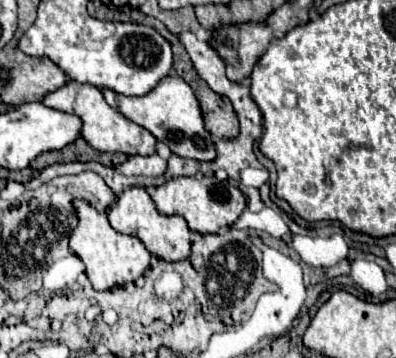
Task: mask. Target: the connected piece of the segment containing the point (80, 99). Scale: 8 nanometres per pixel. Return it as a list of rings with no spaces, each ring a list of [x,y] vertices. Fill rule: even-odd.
[[[69,79],[63,87],[45,95],[41,103],[51,109],[59,109],[59,111],[77,115],[83,121],[81,137],[97,151],[111,151],[111,153],[125,153],[125,155],[151,155],[151,153],[155,153],[157,139],[145,127],[129,121],[117,109],[113,109],[103,99],[101,91],[89,83],[77,83],[77,81]]]

